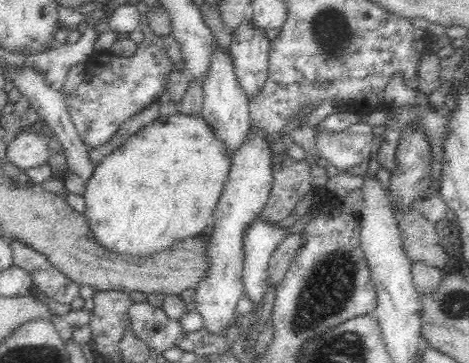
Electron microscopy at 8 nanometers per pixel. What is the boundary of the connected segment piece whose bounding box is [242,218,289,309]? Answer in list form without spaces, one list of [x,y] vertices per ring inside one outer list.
[[[256,219],[244,233],[243,295],[254,301],[254,309],[268,288],[268,264],[272,252],[289,236],[287,230]]]

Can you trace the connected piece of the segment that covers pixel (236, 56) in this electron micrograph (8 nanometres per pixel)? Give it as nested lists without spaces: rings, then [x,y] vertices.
[[[248,9],[239,28],[232,33],[231,54],[234,74],[247,99],[254,98],[262,88],[268,76],[269,46],[266,31],[256,29],[251,23]]]

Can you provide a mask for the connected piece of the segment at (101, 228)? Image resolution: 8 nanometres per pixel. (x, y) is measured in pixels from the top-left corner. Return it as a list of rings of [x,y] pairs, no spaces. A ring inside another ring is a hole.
[[[180,112],[159,116],[95,165],[83,193],[83,215],[90,231],[98,239],[96,243],[104,249],[126,257],[156,255],[176,242],[203,236],[209,231],[230,169],[231,159],[225,144],[218,140],[212,127],[201,116],[186,116]]]

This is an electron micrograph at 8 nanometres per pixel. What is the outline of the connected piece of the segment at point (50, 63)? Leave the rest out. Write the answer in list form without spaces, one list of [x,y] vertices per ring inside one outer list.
[[[108,17],[95,20],[97,27],[89,27],[87,32],[81,34],[81,38],[74,43],[62,43],[54,46],[48,52],[39,52],[24,58],[26,64],[32,64],[37,71],[45,73],[46,84],[57,91],[63,90],[66,74],[72,65],[86,61],[93,53],[94,42],[102,32],[109,30]]]

